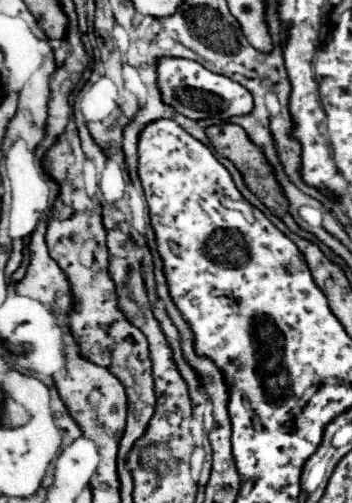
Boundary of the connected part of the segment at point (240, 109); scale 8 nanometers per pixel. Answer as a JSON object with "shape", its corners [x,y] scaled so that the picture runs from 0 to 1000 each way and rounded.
{"shape":[[[457,115],[446,123],[446,159],[463,187],[463,199],[491,211],[509,227],[571,239],[599,235],[622,243],[645,243],[662,231],[702,231],[719,223],[719,191],[702,175],[662,163],[645,151],[594,143],[565,123],[520,119],[520,115]]]}

